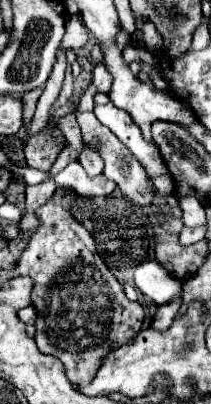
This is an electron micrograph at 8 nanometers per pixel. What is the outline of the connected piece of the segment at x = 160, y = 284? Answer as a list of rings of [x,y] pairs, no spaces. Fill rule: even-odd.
[[[155,260],[141,263],[135,269],[135,287],[158,306],[182,291],[181,282]]]

